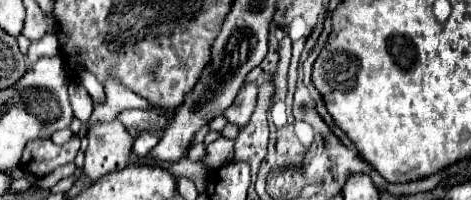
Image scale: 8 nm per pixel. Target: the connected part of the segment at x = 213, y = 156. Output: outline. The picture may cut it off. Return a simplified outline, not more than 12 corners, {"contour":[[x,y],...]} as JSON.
{"contour":[[219,138],[209,144],[205,160],[219,168],[233,160],[235,140]]}

